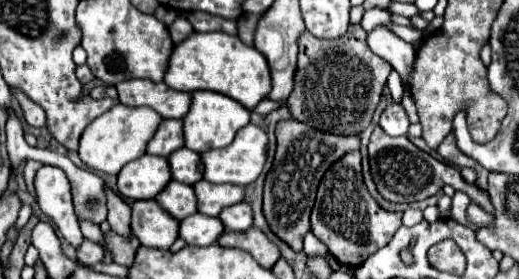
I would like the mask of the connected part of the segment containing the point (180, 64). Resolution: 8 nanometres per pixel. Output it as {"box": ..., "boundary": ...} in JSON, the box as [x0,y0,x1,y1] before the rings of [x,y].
{"box":[165,32,271,110],"boundary":[[[193,32],[189,38],[185,38],[185,42],[173,48],[165,74],[165,84],[173,90],[183,92],[213,90],[241,102],[247,110],[253,110],[271,92],[271,72],[265,56],[253,46],[243,44],[239,36],[229,36],[221,32]]]}

